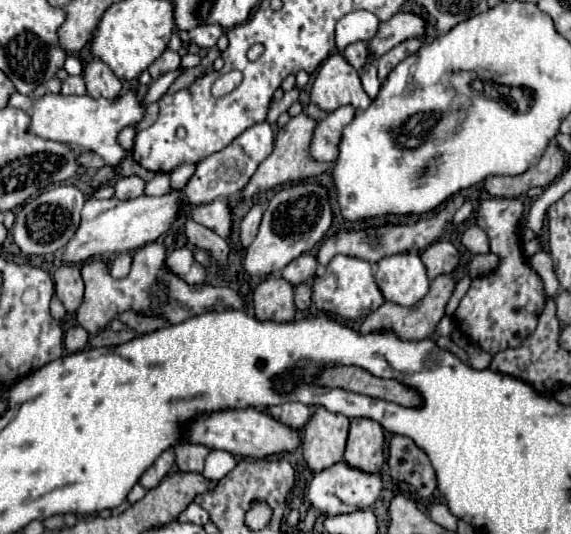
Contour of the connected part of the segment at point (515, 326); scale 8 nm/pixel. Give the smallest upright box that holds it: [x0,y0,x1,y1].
[455,199,545,355]

